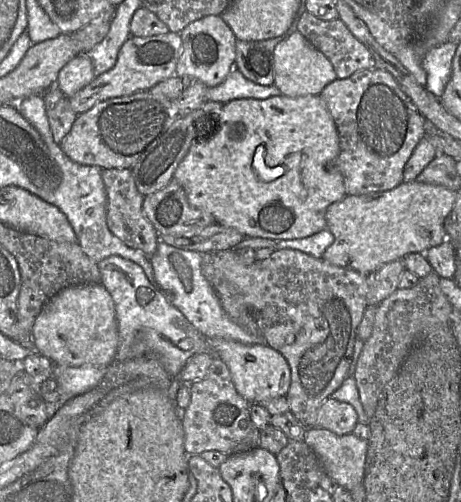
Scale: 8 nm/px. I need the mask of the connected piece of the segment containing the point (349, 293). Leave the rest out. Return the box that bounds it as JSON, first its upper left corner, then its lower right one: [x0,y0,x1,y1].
[201,249,367,427]

